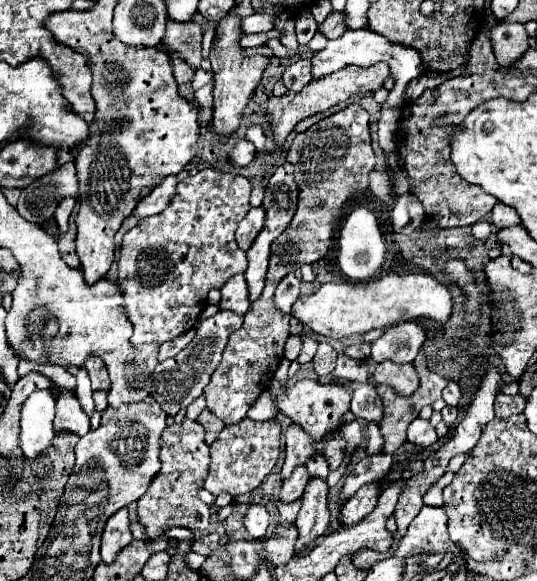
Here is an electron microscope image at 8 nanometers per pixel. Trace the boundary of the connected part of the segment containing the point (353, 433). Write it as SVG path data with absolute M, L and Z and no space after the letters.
M353 420L353 422L345 424L345 426L341 426L339 434L341 434L341 438L345 438L345 442L347 442L347 448L345 448L345 464L347 464L349 458L351 458L351 452L353 452L357 446L361 446L361 442L363 442L361 424L359 424L357 420Z

